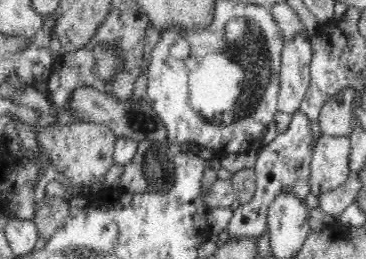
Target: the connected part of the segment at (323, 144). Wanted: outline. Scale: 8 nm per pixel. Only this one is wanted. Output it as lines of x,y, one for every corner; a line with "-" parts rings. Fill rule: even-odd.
321,134
313,145
310,191
315,197
335,191
350,174
350,137

